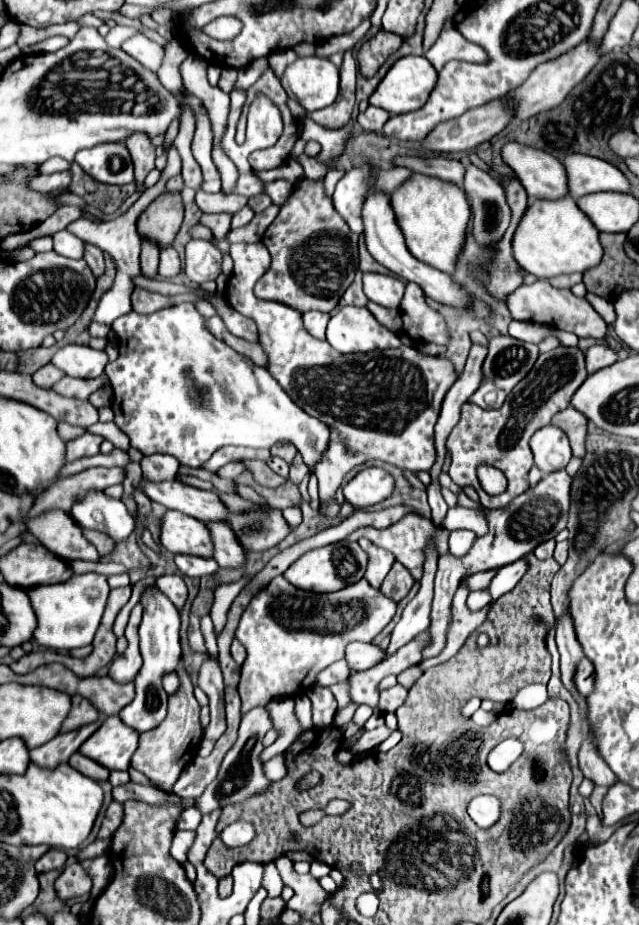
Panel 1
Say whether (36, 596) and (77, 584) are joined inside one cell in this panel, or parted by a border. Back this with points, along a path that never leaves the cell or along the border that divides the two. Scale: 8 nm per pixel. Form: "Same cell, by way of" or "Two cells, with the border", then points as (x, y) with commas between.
Same cell, by way of (57, 594)

